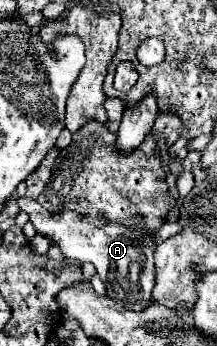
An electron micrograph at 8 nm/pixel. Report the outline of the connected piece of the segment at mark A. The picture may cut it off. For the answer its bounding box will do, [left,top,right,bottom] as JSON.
[18,196,158,308]

